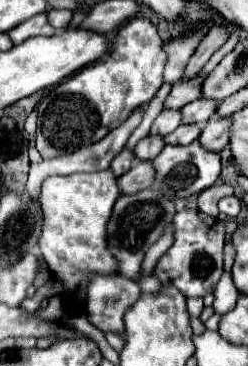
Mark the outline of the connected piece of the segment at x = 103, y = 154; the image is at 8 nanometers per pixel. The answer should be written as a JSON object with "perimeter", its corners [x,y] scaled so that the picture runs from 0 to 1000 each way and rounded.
{"perimeter":[[[556,292],[492,342],[476,342],[468,352],[452,352],[403,391],[379,391],[371,402],[331,402],[323,413],[298,413],[290,423],[242,423],[242,434],[169,434],[161,445],[121,456],[121,478],[113,478],[113,500],[105,500],[105,527],[145,544],[153,522],[161,522],[161,500],[202,484],[202,478],[290,478],[290,473],[395,473],[444,456],[444,440],[500,407],[516,374],[532,369],[532,358],[565,342],[581,320],[581,292]]]}

